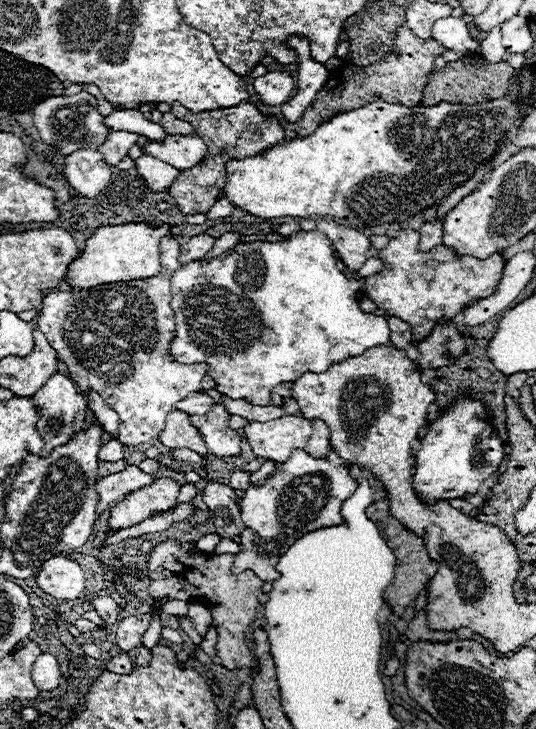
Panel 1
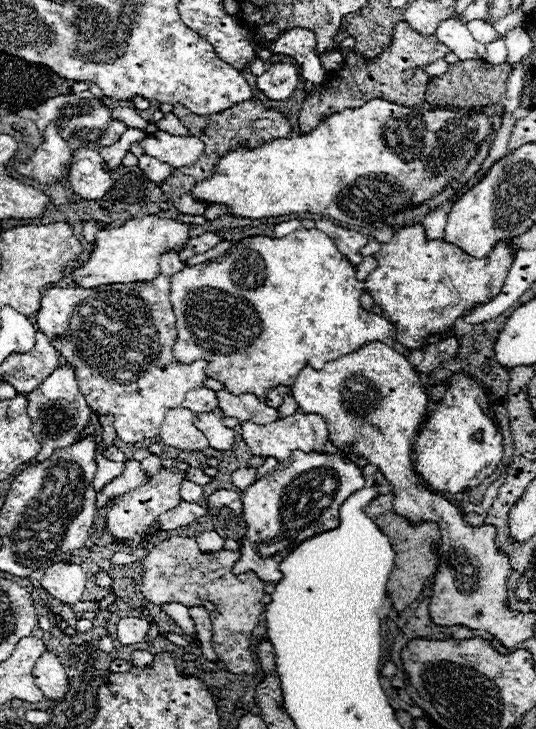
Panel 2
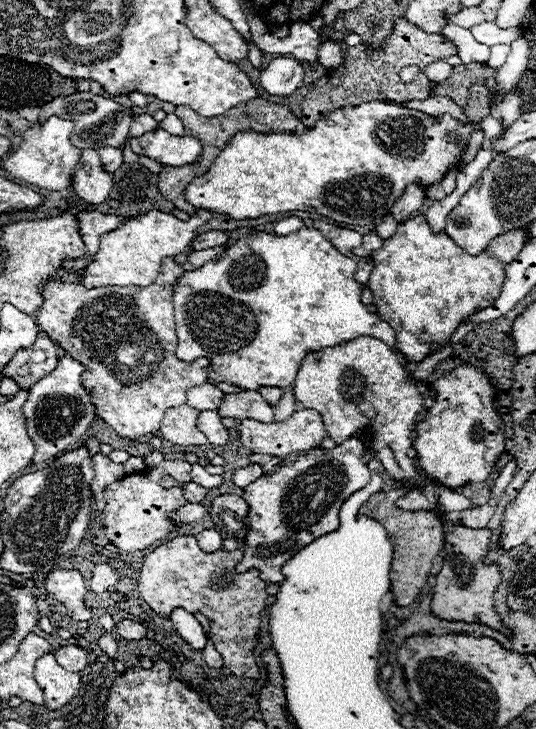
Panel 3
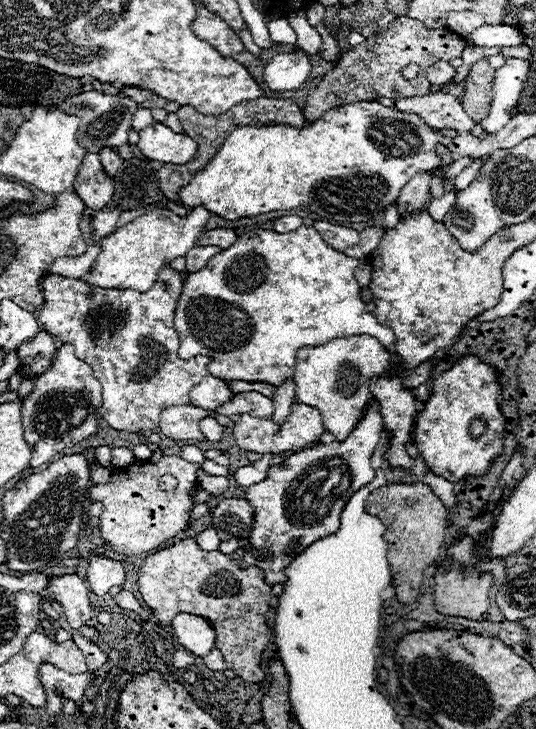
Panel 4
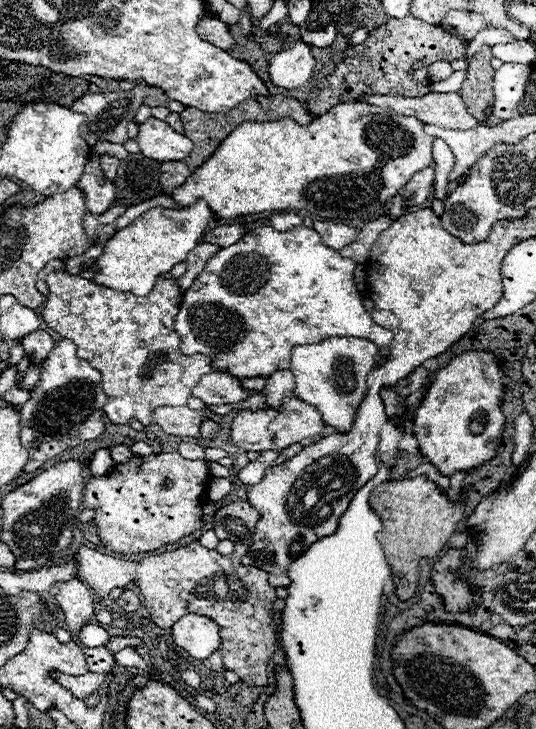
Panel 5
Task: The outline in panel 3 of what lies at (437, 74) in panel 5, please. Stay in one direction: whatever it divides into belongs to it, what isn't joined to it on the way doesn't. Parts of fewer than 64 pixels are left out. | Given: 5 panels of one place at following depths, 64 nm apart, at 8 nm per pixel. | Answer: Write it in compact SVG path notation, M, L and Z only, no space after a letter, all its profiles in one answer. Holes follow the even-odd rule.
M445 60L436 61L424 68L424 74L426 74L428 80L432 80L434 84L440 82L440 80L446 80L446 78L450 76L450 72L452 72L452 66Z

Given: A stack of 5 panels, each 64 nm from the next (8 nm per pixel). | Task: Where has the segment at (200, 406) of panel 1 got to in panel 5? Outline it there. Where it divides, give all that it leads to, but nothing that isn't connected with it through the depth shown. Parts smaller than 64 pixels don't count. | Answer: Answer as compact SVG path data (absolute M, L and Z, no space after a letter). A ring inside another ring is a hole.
M214 370L210 374L204 374L200 378L198 386L194 386L194 390L192 390L192 396L200 398L206 406L240 402L248 394L252 394L252 392L242 390L238 378L234 378L230 374L224 374L224 372L214 372Z

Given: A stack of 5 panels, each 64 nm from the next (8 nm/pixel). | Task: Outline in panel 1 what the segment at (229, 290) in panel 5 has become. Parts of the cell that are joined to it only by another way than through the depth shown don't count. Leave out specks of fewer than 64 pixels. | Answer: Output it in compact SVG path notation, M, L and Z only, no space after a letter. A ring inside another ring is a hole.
M318 230L312 232L294 232L288 240L284 242L246 242L246 244L238 244L236 248L232 248L230 252L216 256L216 258L208 258L208 260L198 260L198 262L190 262L182 268L178 268L174 272L172 278L172 310L174 310L174 318L176 318L176 336L170 344L170 356L180 362L180 364L196 364L196 362L206 362L208 364L208 376L216 382L216 390L232 400L246 400L254 406L266 406L270 404L270 396L272 396L272 388L288 382L288 380L298 380L304 372L324 372L328 370L332 364L336 362L344 362L346 358L352 358L356 354L366 352L372 346L380 346L380 344L390 344L390 328L386 324L386 320L382 316L376 314L366 314L360 310L358 300L356 300L356 292L362 290L364 282L362 280L348 280L338 268L336 268L336 260L332 256L332 242Z

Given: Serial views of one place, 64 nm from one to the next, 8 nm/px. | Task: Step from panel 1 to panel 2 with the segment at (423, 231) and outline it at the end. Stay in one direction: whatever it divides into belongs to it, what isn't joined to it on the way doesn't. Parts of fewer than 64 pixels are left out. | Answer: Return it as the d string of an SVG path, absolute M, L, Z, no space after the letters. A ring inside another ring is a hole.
M446 202L446 204L442 204L438 210L430 212L430 214L424 218L422 226L424 226L424 230L426 230L426 238L428 238L428 240L442 240L442 238L444 238L444 224L446 224L446 216L448 216L450 208L452 208L452 202Z

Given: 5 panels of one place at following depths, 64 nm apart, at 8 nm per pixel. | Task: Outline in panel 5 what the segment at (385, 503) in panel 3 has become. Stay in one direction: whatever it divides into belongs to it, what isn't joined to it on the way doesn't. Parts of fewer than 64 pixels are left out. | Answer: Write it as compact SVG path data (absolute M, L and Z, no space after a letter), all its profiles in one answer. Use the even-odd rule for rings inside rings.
M418 476L412 480L390 480L378 484L370 494L370 506L382 518L384 530L382 534L378 534L378 540L382 542L382 548L386 550L386 558L392 568L396 596L400 600L410 600L418 588L420 560L436 558L440 554L442 546L448 542L450 534L456 528L454 524L458 524L466 516L464 504L450 502L438 490L438 486L434 486L434 482Z

